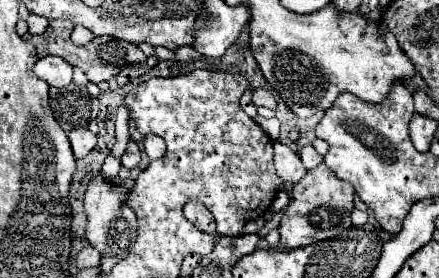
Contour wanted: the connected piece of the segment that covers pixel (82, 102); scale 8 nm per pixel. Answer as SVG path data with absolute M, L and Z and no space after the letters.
M75 85L63 89L51 87L49 103L55 119L65 131L71 131L75 127L87 127L87 123L97 119L99 115L99 101L95 97L89 97L87 89Z

